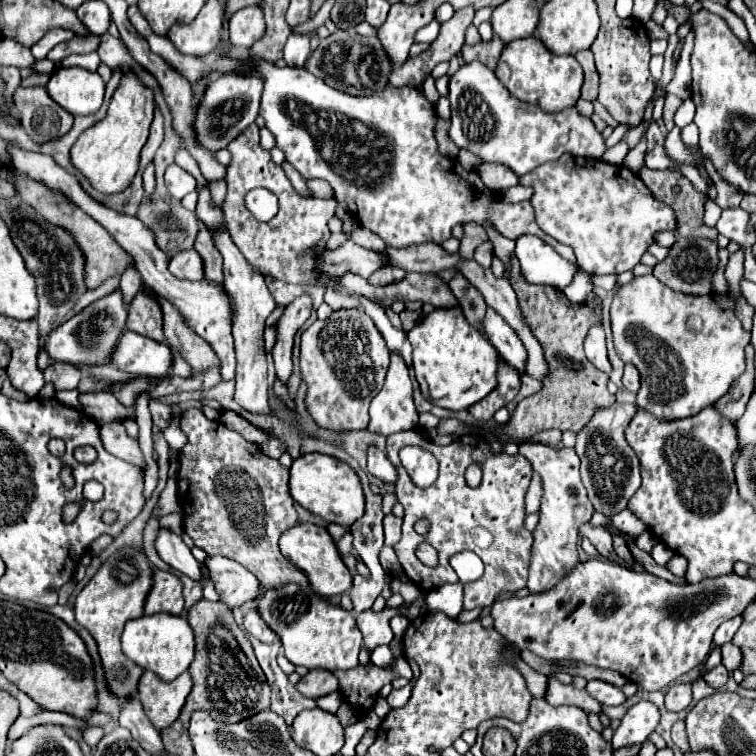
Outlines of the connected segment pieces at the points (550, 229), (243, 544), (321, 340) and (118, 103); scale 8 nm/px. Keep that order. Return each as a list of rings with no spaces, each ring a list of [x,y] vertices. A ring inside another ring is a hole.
[[[564,154],[524,174],[520,184],[534,188],[532,206],[538,226],[558,242],[572,246],[578,266],[588,274],[632,270],[654,242],[654,232],[676,228],[672,208],[660,204],[626,166]]]
[[[188,410],[182,416],[182,432],[188,436],[188,444],[180,452],[178,470],[178,502],[184,510],[184,532],[192,538],[194,546],[202,548],[208,556],[226,556],[240,562],[260,580],[260,590],[278,588],[286,582],[296,582],[308,588],[308,578],[282,556],[278,538],[282,532],[296,524],[294,500],[288,488],[288,470],[278,460],[268,458],[260,448],[244,440],[238,432],[226,428],[220,422],[208,420],[200,410]]]
[[[362,308],[352,310],[336,310],[328,320],[316,320],[310,328],[302,332],[300,346],[300,368],[302,378],[308,384],[306,406],[318,426],[330,430],[362,430],[368,426],[368,404],[384,386],[384,378],[390,364],[390,352],[386,342],[370,316]]]
[[[126,70],[112,96],[106,118],[88,128],[74,144],[72,164],[90,180],[90,184],[98,192],[114,194],[128,188],[130,180],[138,170],[140,150],[148,138],[154,106],[154,92],[144,86],[132,70]]]

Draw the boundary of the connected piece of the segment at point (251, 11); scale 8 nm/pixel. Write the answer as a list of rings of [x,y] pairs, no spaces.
[[[244,8],[232,14],[228,22],[230,30],[230,42],[234,46],[244,46],[250,48],[260,36],[264,36],[264,14],[260,8]]]

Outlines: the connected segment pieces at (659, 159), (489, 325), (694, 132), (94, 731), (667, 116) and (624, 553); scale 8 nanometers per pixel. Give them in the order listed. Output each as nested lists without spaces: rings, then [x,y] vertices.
[[[656,146],[654,150],[648,150],[646,152],[646,158],[644,158],[644,164],[648,168],[654,168],[654,170],[674,170],[674,166],[680,166],[678,162],[670,160],[664,152],[662,146]]]
[[[492,308],[486,310],[486,316],[482,320],[482,328],[484,328],[486,340],[498,350],[498,354],[502,356],[502,360],[508,366],[512,366],[520,372],[520,378],[522,378],[524,376],[524,364],[528,360],[526,358],[528,352],[526,352],[522,340],[518,338],[518,334]]]
[[[694,122],[682,130],[682,140],[686,146],[698,146],[698,128]]]
[[[90,727],[83,732],[83,739],[91,748],[94,748],[102,737],[104,730],[101,727]]]
[[[668,94],[668,96],[666,96],[666,102],[664,102],[664,116],[662,116],[662,120],[664,120],[668,132],[674,128],[674,112],[678,110],[680,104],[682,104],[682,100],[680,100],[678,96],[674,96],[674,94]]]
[[[614,536],[614,550],[616,550],[616,554],[618,554],[618,556],[622,556],[624,560],[634,562],[632,552],[630,552],[630,548],[628,548],[628,544],[626,544],[626,540],[624,540],[622,536]]]

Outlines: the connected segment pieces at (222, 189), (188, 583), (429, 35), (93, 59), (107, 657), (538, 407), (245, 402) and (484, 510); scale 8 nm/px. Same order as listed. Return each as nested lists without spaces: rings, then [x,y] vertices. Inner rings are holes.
[[[216,180],[216,182],[208,182],[208,188],[212,192],[212,202],[214,204],[222,204],[224,202],[224,196],[226,196],[226,182],[224,180]]]
[[[178,574],[178,578],[180,578],[182,584],[184,584],[184,614],[186,614],[188,608],[192,608],[192,604],[202,598],[202,586],[200,586],[198,582],[186,578],[186,576],[180,576],[180,574]]]
[[[432,20],[430,24],[426,24],[424,28],[420,28],[414,36],[414,42],[434,42],[436,36],[438,36],[438,30],[440,30],[440,24],[438,20]]]
[[[90,52],[90,54],[84,54],[84,56],[78,56],[78,54],[72,54],[68,58],[62,60],[62,66],[80,66],[80,68],[86,68],[86,70],[96,70],[100,64],[100,58],[96,52]]]
[[[126,548],[122,550],[122,554],[114,554],[108,562],[102,564],[102,568],[82,588],[82,592],[76,596],[76,602],[74,602],[76,622],[84,626],[96,640],[108,690],[120,702],[134,698],[138,694],[138,680],[144,672],[138,664],[134,664],[130,658],[122,654],[120,636],[128,620],[140,618],[144,614],[142,612],[144,598],[148,596],[150,586],[152,586],[152,568],[150,568],[148,558],[132,548]]]
[[[512,258],[512,278],[510,284],[518,296],[518,304],[526,324],[532,334],[544,348],[544,358],[548,362],[548,376],[544,378],[544,388],[538,394],[522,400],[512,416],[512,420],[502,426],[506,434],[512,434],[514,440],[530,438],[538,432],[558,428],[560,432],[572,430],[580,432],[588,420],[592,420],[596,408],[608,408],[614,402],[614,394],[606,390],[608,374],[600,372],[592,366],[584,356],[584,336],[588,328],[600,320],[600,310],[592,312],[586,304],[572,304],[560,290],[552,286],[528,286],[524,276],[520,274],[520,264]]]
[[[226,228],[216,232],[214,242],[224,258],[224,288],[228,296],[232,298],[232,334],[234,334],[236,358],[238,358],[234,400],[240,404],[240,408],[252,414],[270,414],[268,380],[266,380],[266,352],[264,352],[262,334],[264,334],[264,322],[274,312],[276,304],[274,304],[272,294],[266,288],[264,276],[256,272],[244,260],[244,256],[240,256],[240,250],[236,250],[236,244],[232,244],[232,238],[228,236]]]
[[[414,428],[408,432],[390,434],[386,442],[386,456],[388,460],[392,460],[392,464],[398,470],[394,488],[396,488],[398,502],[404,506],[404,526],[402,526],[402,540],[394,546],[394,550],[408,580],[412,580],[424,592],[436,590],[442,584],[454,584],[458,582],[458,576],[448,564],[450,556],[464,550],[472,550],[484,562],[484,576],[464,584],[464,610],[488,608],[498,594],[516,592],[526,586],[534,536],[524,528],[524,520],[526,520],[524,496],[530,486],[532,466],[528,464],[528,460],[524,460],[522,454],[494,456],[488,450],[488,442],[478,432],[462,434],[448,446],[436,446],[432,440],[426,438],[422,428]],[[402,446],[420,446],[430,450],[436,456],[440,464],[440,476],[430,488],[422,490],[412,484],[410,476],[406,474],[398,458]],[[472,462],[480,462],[484,472],[482,484],[478,488],[468,488],[464,480],[464,472]],[[420,518],[430,520],[430,532],[426,536],[416,534],[412,528],[414,522]],[[422,542],[428,542],[436,548],[438,566],[434,568],[424,566],[416,558],[416,548]]]

